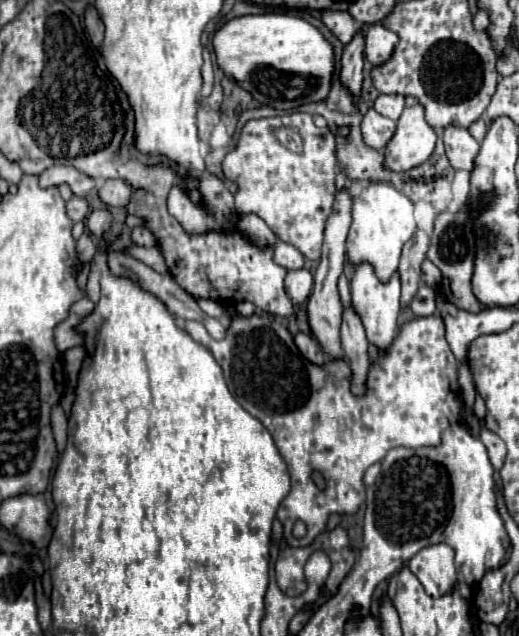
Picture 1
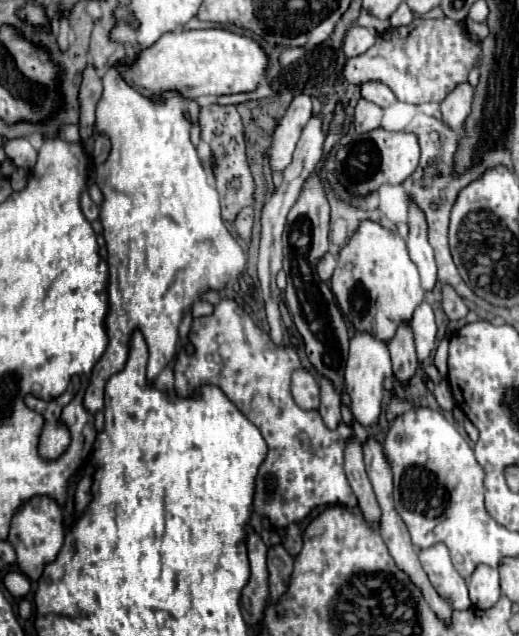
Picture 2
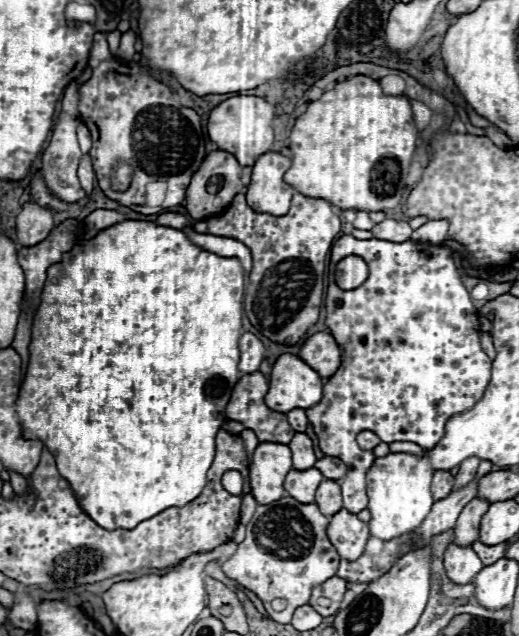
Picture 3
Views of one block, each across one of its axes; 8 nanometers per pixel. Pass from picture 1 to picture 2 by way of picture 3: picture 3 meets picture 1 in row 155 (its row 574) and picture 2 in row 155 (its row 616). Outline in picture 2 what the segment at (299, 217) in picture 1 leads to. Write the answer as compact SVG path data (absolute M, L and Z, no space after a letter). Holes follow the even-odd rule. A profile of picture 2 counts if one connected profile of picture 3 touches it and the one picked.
M306 94L296 96L292 100L286 116L278 122L276 132L274 132L274 142L272 142L272 150L270 150L270 164L274 166L274 170L282 172L290 164L294 146L300 138L302 128L310 120L310 116L312 116L310 96L306 96Z

